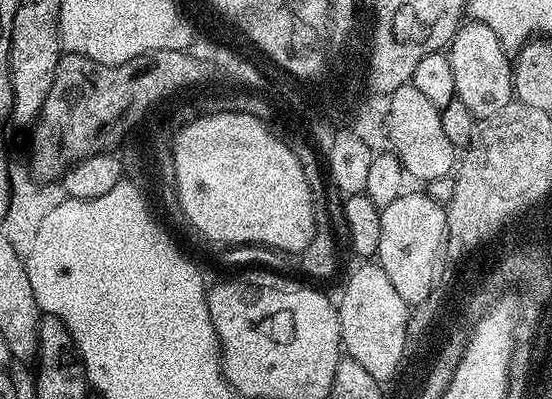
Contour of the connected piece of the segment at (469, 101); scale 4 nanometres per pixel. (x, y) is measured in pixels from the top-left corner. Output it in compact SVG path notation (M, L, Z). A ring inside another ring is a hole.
M473 20L463 21L458 27L448 47L448 57L452 68L454 93L457 101L472 112L472 116L482 119L495 115L514 98L514 71L511 55L506 55L503 39L488 28L488 24Z

